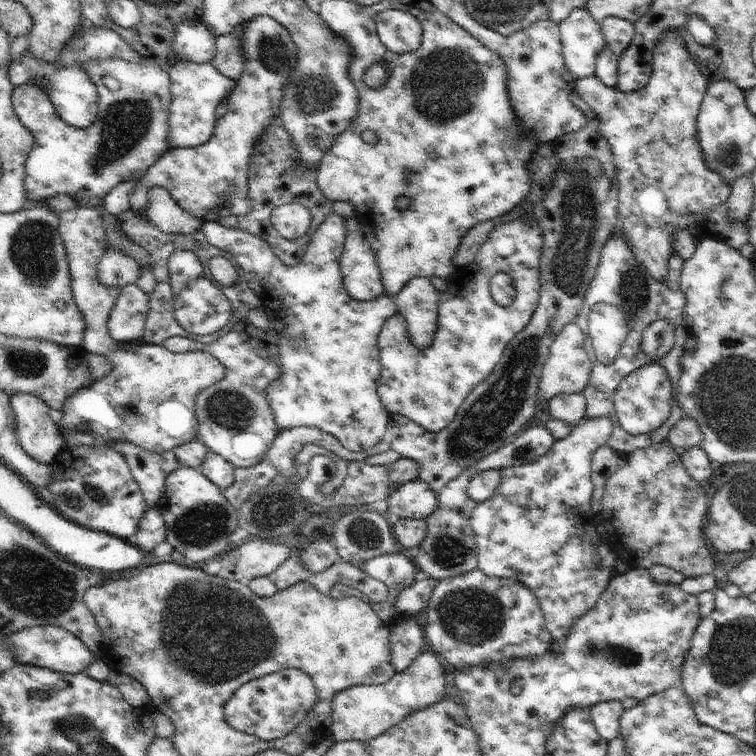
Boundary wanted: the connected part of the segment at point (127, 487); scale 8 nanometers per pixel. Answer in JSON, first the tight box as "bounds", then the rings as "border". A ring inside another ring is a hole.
{"bounds":[48,445,148,539],"border":[[[86,445],[66,446],[51,466],[53,483],[48,488],[50,506],[82,527],[129,539],[148,511],[139,484],[134,480],[126,459],[114,448]]]}

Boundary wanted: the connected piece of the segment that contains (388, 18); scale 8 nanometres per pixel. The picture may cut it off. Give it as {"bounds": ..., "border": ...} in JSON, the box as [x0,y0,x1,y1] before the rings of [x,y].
{"bounds":[375,9,423,52],"border":[[[386,9],[376,17],[375,23],[379,39],[392,52],[412,52],[421,43],[423,26],[412,13]]]}

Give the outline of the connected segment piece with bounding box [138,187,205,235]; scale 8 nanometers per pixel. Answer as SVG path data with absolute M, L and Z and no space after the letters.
M152 187L143 212L138 212L162 232L189 235L200 231L205 220L184 210L165 188Z

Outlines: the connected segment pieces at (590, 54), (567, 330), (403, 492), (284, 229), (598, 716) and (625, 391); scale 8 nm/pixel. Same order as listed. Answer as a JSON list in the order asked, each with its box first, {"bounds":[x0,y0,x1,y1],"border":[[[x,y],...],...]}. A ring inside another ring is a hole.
[{"bounds":[558,7,605,80],"border":[[[585,7],[558,23],[564,62],[575,80],[595,75],[596,55],[605,45],[598,23]]]},{"bounds":[537,322,591,405],"border":[[[572,322],[564,327],[564,330],[554,339],[549,350],[549,357],[542,369],[537,397],[543,405],[544,398],[550,400],[552,397],[562,393],[581,393],[588,384],[591,373],[591,360],[585,349],[585,336],[582,329]]]},{"bounds":[384,478,437,519],"border":[[[418,478],[393,488],[384,505],[384,518],[389,512],[400,519],[427,519],[437,507],[437,493]]]},{"bounds":[271,203,312,240],"border":[[[298,203],[282,205],[271,216],[272,226],[290,240],[304,236],[312,220],[310,210]]]},{"bounds":[589,701,625,742],"border":[[[621,701],[599,702],[589,709],[598,734],[608,742],[614,740],[619,735],[620,721],[625,711]]]},{"bounds":[615,362,672,435],"border":[[[658,362],[646,364],[634,370],[618,385],[615,392],[615,413],[619,420],[620,428],[631,435],[649,433],[656,430],[671,413],[672,382],[667,370]]]}]

